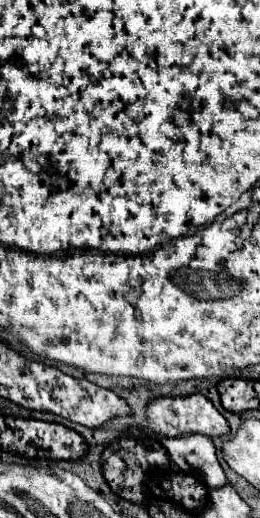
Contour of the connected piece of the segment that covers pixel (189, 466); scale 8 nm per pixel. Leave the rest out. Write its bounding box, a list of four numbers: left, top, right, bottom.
[162,435,228,489]

